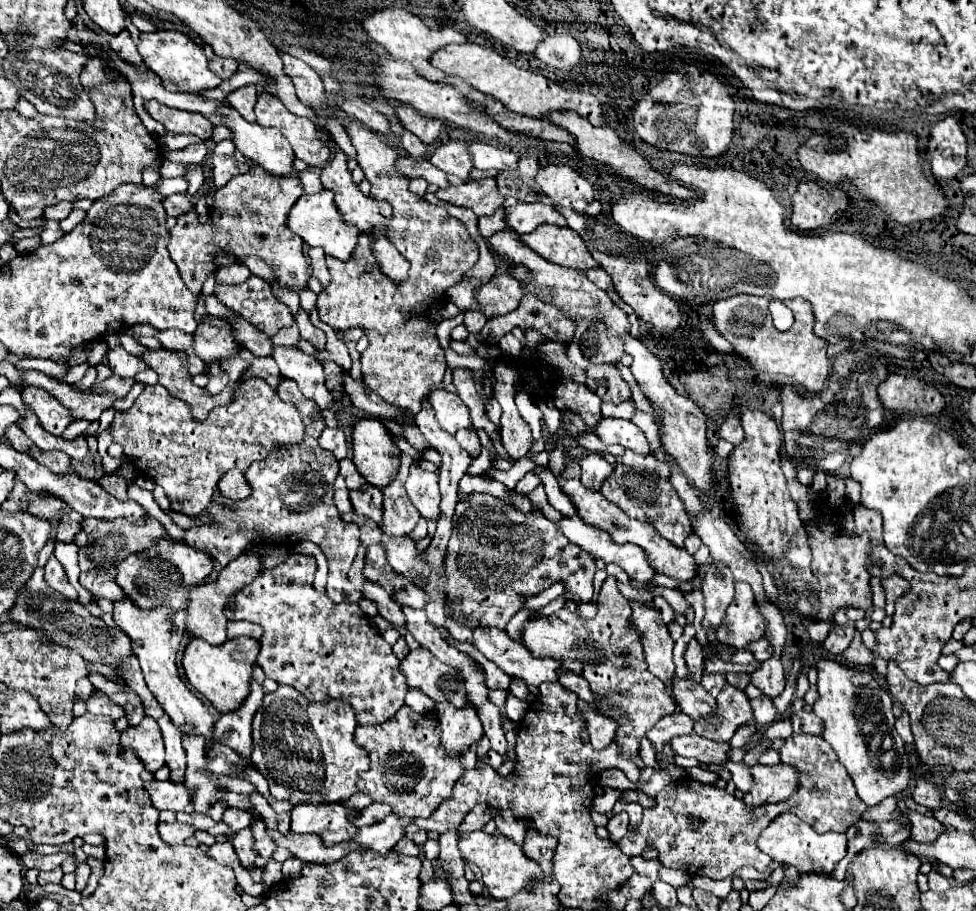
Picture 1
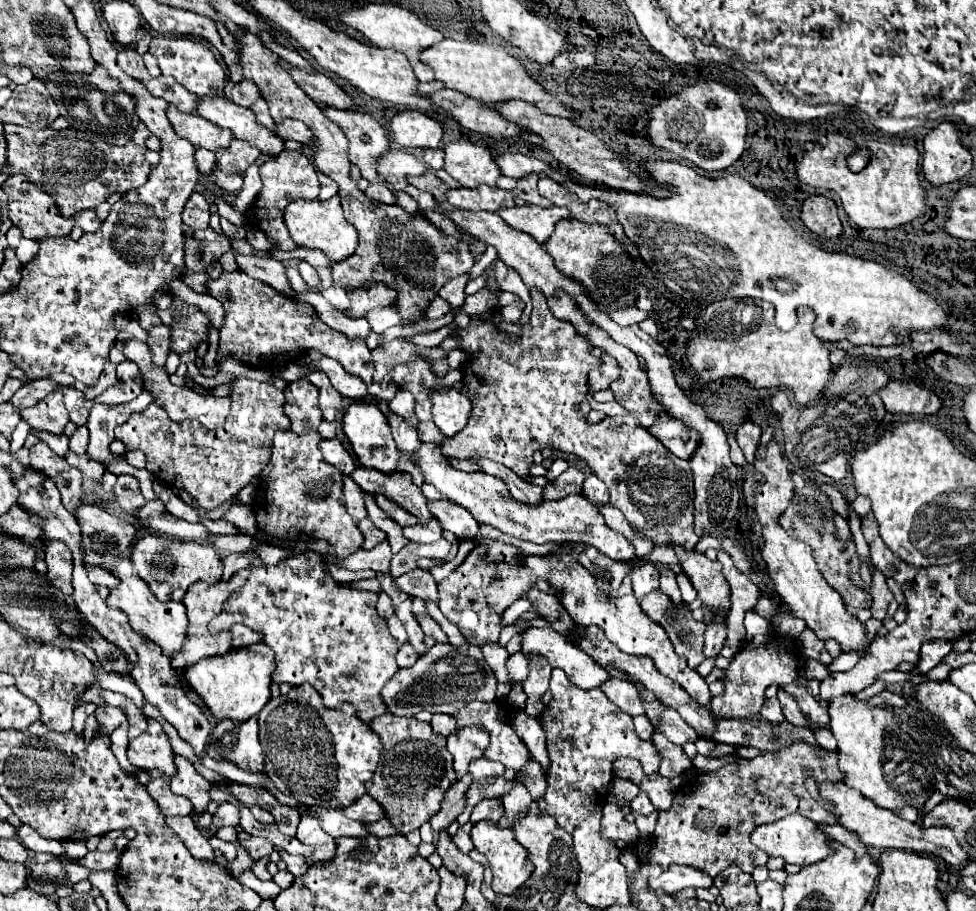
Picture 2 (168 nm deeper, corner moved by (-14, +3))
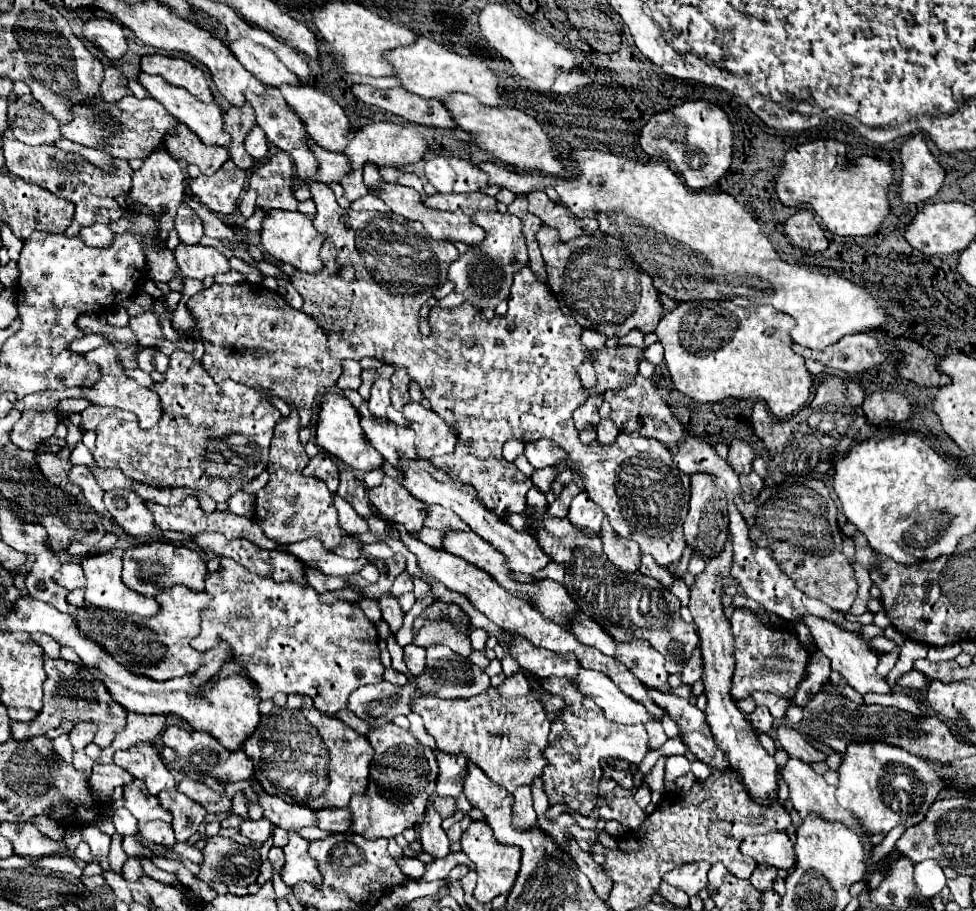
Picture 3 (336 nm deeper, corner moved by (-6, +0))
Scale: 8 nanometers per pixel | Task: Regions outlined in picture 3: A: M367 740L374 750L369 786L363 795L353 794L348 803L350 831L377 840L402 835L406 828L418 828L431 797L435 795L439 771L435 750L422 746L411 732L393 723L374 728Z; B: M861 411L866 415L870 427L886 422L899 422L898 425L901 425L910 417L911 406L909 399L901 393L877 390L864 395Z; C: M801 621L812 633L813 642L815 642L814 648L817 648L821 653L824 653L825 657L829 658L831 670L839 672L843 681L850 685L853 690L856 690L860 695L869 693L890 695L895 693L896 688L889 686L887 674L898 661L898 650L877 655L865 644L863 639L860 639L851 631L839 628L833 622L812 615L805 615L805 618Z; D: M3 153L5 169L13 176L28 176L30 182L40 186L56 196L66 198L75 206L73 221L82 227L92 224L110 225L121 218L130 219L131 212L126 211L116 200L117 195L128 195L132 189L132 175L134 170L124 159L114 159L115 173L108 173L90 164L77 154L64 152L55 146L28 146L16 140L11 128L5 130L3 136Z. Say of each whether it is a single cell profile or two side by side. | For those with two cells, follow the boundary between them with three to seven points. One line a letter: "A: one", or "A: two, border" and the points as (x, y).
A: one
B: one
C: two, border (879, 655), (879, 661), (875, 670), (881, 675), (886, 676)
D: one

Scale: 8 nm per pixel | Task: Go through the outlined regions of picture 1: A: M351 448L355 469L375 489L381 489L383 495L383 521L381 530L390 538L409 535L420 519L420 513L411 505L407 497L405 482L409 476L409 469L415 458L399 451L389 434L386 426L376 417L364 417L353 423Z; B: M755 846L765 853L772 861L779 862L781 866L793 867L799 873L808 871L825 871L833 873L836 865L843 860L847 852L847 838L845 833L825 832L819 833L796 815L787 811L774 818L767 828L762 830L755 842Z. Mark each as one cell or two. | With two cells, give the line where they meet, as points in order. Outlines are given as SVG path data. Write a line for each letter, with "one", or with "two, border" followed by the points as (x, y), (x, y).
A: two, border (399, 451), (395, 456), (394, 473), (381, 489)
B: one

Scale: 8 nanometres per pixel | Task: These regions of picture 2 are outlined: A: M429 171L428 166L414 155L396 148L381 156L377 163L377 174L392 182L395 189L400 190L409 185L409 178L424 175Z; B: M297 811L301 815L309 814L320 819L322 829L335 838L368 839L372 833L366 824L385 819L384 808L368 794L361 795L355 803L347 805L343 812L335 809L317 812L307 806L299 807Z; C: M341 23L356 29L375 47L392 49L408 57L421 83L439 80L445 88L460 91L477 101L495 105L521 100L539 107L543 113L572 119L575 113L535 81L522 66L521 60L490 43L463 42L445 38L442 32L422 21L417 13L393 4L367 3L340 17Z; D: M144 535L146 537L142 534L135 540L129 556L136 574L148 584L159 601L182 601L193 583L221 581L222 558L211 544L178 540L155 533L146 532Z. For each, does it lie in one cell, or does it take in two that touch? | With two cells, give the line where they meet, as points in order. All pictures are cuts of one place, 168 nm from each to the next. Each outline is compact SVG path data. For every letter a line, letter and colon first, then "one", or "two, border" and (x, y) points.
A: one
B: two, border (342, 812), (349, 818), (366, 823)
C: two, border (445, 38), (428, 46), (419, 53), (419, 58), (432, 69), (432, 74), (435, 78)
D: one

